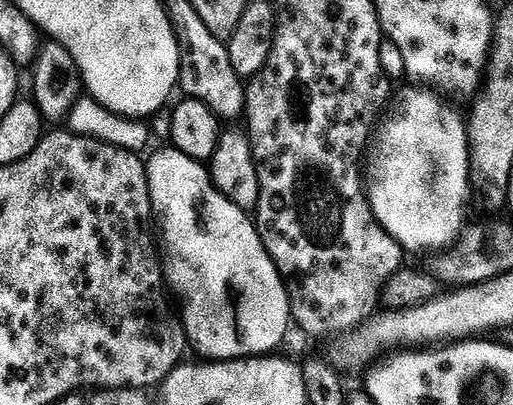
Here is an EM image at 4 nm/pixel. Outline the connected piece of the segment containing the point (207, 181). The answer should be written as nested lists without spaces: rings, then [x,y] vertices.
[[[166,148],[166,149],[167,150],[163,151],[160,154],[159,158],[153,158],[151,160],[149,158],[146,161],[145,165],[147,168],[147,183],[149,184],[149,196],[151,197],[151,212],[152,212],[154,221],[157,223],[158,229],[159,229],[159,226],[161,229],[163,229],[163,242],[164,243],[162,242],[162,245],[165,247],[165,278],[166,278],[166,281],[169,283],[170,289],[173,291],[173,294],[174,294],[173,289],[175,289],[176,296],[179,297],[181,301],[183,301],[183,310],[181,309],[181,321],[183,323],[184,330],[187,331],[187,336],[188,336],[190,345],[194,347],[194,349],[196,346],[196,348],[199,349],[201,353],[203,353],[200,355],[202,355],[202,357],[207,360],[230,360],[232,358],[257,358],[260,356],[274,355],[276,351],[278,351],[275,349],[277,349],[278,346],[281,345],[282,342],[286,340],[287,329],[289,328],[292,329],[292,326],[293,326],[293,319],[291,316],[291,300],[287,296],[287,288],[284,283],[284,279],[282,278],[282,276],[280,276],[278,269],[275,266],[275,262],[273,261],[273,259],[271,259],[268,256],[266,249],[264,248],[262,244],[262,238],[258,234],[258,229],[254,224],[252,215],[248,213],[248,211],[242,210],[241,208],[237,208],[237,204],[233,204],[229,199],[227,199],[219,191],[219,189],[217,189],[216,186],[212,184],[211,171],[210,169],[208,169],[206,165],[204,165],[204,163],[199,162],[198,160],[196,160],[196,158],[190,158],[189,156],[185,156],[184,154],[182,154],[181,151],[177,149],[174,149],[174,148]]]

